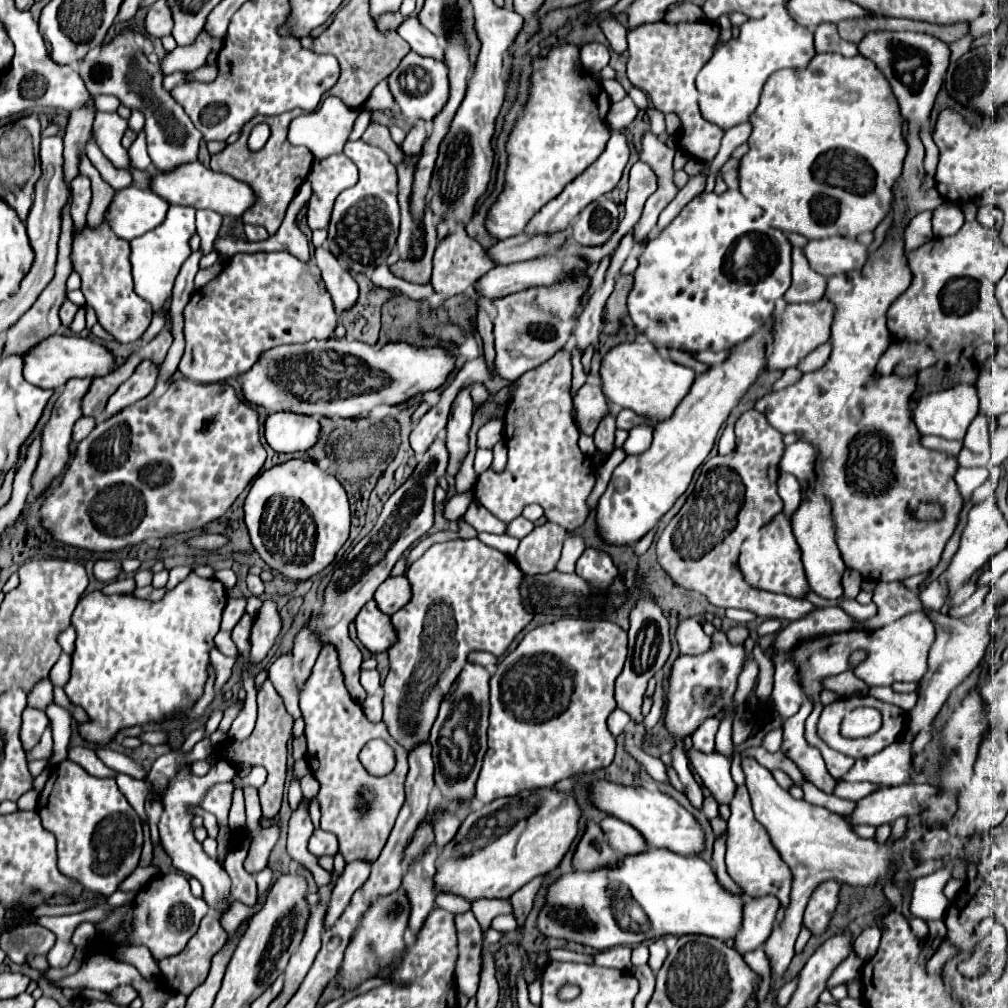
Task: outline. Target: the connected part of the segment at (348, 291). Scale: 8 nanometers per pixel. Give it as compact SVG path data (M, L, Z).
M316 248L314 258L316 258L316 266L322 272L326 290L332 296L336 312L350 310L358 298L358 284L354 282L350 272L342 264L338 264L338 260L326 248Z

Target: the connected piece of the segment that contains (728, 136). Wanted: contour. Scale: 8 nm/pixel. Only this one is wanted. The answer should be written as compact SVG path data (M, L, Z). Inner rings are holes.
M746 122L746 124L740 124L740 126L732 126L732 130L726 130L726 132L724 132L720 152L718 152L716 158L710 162L710 176L708 176L706 192L714 190L714 182L716 182L718 170L720 170L722 164L730 158L730 154L734 152L734 148L740 146L740 144L744 144L748 136L750 136L750 124L748 124L748 122Z

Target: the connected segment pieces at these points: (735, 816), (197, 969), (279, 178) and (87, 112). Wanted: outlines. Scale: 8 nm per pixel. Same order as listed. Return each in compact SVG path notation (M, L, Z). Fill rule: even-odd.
M738 786L736 796L730 804L732 816L728 820L728 838L726 838L726 868L732 880L744 888L744 892L752 898L756 896L766 896L772 894L776 896L784 906L790 902L790 884L792 884L792 874L790 868L784 864L780 854L770 842L768 832L760 822L754 818L752 806L750 806L750 796L746 786Z
M208 912L198 928L198 934L188 942L188 946L172 956L172 958L164 958L158 962L158 968L160 968L160 984L164 984L166 988L172 988L176 990L176 984L174 980L178 980L178 990L180 994L188 996L196 986L200 986L204 982L204 978L208 976L208 970L210 970L210 962L212 962L212 956L226 944L228 940L228 934L226 930L220 926L220 920L216 920L216 914L214 912Z
M296 108L292 112L284 112L280 116L256 116L256 118L252 118L242 128L240 138L234 144L228 144L224 152L220 152L220 154L216 154L212 158L212 162L210 162L212 170L222 172L222 174L230 174L232 178L252 186L252 192L256 192L256 206L252 206L252 210L248 214L244 214L244 218L242 218L244 224L260 224L270 234L274 234L280 228L282 220L284 220L286 206L294 198L294 194L300 188L300 184L306 180L306 176L308 176L308 172L312 168L314 156L306 148L296 148L286 140L290 120L303 114L303 112L302 109ZM260 122L266 122L270 126L272 134L270 134L270 140L266 142L266 146L262 150L250 152L248 146L246 146L246 140L250 136L250 130Z
M84 106L70 114L66 136L64 136L64 180L70 190L70 182L80 174L78 162L80 154L86 150L86 144L92 136L92 108Z

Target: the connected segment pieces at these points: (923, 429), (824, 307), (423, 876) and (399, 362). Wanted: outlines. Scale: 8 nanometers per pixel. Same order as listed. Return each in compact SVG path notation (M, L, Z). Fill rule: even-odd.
M958 384L954 388L938 392L938 396L920 398L914 408L912 420L922 436L932 434L932 436L940 436L946 440L962 440L966 436L970 422L976 418L976 414L978 414L978 398L976 398L974 386Z
M828 300L814 304L786 304L786 308L774 318L774 334L766 350L764 370L786 370L796 366L806 354L830 338L830 324L834 320L834 306Z
M432 844L432 850L428 850L428 854L424 854L424 858L420 858L420 862L412 862L412 866L408 866L402 886L408 894L410 900L410 930L412 934L418 934L418 930L422 928L426 916L430 914L432 906L434 906L434 898L436 898L436 890L434 890L434 872L436 872L436 844Z
M326 338L266 350L256 366L240 374L242 396L266 412L296 412L326 418L366 416L380 404L400 404L410 396L436 390L454 368L454 356L442 348L414 348L390 342L380 350L356 340Z

